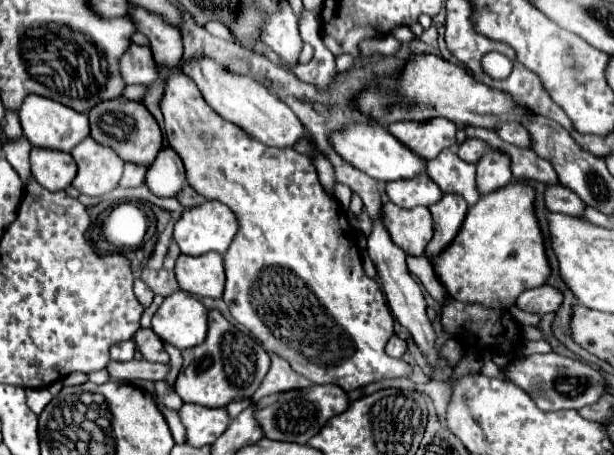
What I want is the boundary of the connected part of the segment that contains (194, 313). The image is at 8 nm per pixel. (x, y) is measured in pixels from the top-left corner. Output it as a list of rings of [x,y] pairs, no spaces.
[[[175,291],[165,297],[163,305],[153,315],[151,329],[161,341],[181,351],[195,347],[205,341],[207,309],[185,291]]]

